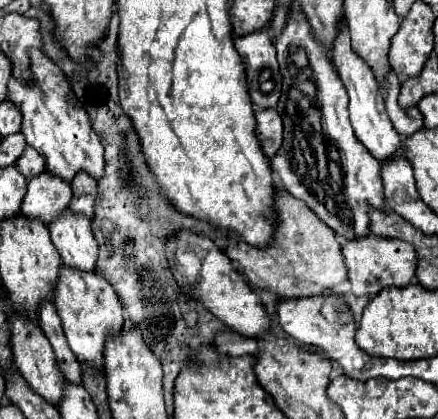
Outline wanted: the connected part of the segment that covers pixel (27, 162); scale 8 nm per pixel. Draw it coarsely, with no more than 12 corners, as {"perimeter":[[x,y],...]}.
{"perimeter":[[32,147],[24,149],[18,169],[26,179],[46,171],[42,159]]}

